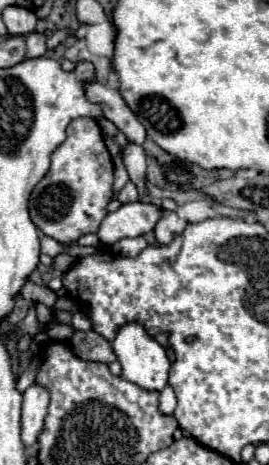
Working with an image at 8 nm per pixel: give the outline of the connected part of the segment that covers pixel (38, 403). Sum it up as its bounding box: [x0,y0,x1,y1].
[22,384,50,446]

